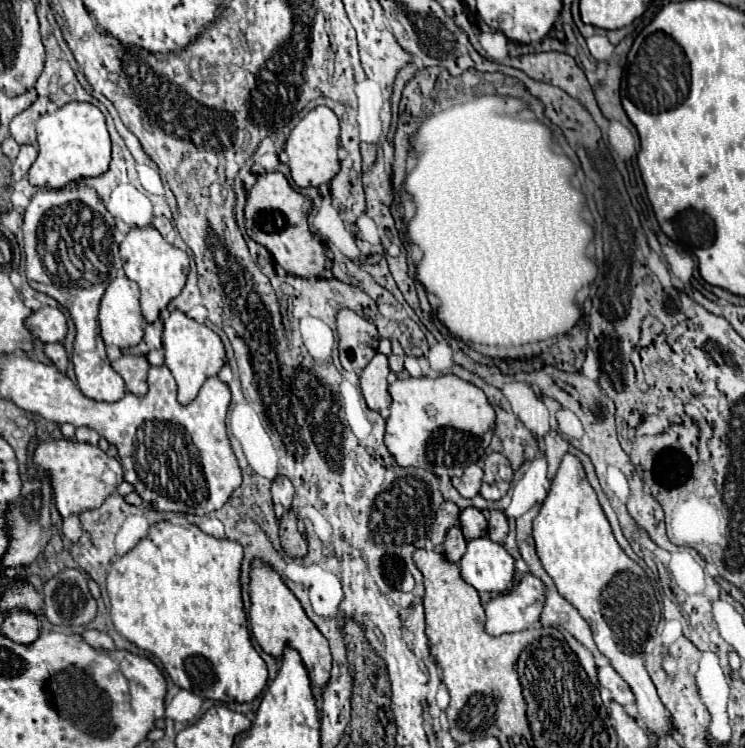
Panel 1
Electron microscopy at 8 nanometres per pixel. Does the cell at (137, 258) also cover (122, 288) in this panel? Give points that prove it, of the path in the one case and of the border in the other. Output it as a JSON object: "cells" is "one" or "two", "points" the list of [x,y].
{"cells":"two","points":[[122,271],[130,280],[133,280],[139,286],[139,301],[141,304],[142,316],[145,318],[146,323]]}

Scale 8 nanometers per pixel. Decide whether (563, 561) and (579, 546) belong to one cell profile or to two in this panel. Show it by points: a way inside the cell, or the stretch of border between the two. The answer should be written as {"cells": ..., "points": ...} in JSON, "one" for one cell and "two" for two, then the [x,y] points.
{"cells":"one","points":[[577,562]]}

